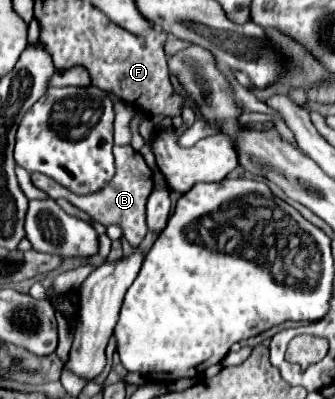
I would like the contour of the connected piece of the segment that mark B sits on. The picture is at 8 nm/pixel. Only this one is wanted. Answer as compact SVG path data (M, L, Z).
M130 145L126 147L114 147L114 158L116 175L112 179L112 183L108 183L108 187L96 195L88 195L88 197L80 197L80 195L70 195L70 191L66 187L56 185L56 181L50 181L46 175L40 173L32 173L32 185L42 189L44 193L48 193L52 199L66 199L68 203L76 205L78 209L86 211L94 221L102 223L102 225L112 225L112 223L120 223L124 225L124 233L126 233L126 241L132 247L138 247L140 241L146 235L146 223L144 223L144 215L146 215L146 202L149 194L145 194L144 186L144 157L140 153L136 153Z

